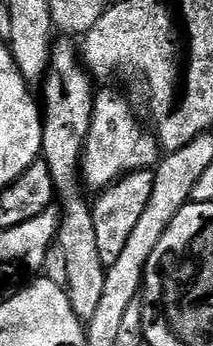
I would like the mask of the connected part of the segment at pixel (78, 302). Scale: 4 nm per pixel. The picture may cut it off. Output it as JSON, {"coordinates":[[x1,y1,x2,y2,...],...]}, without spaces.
{"coordinates":[[59,41,52,47,49,73,43,82,43,160,49,164,53,182,61,197,61,225,57,243,65,248,69,267,67,295,77,316,90,320,101,301,107,275,101,252,97,252,95,212,90,201,83,199,81,167,84,142,91,127,96,89,90,73,82,66,78,47,69,41]]}

